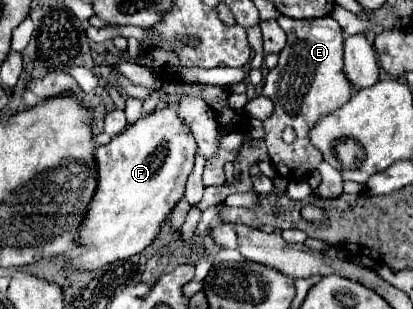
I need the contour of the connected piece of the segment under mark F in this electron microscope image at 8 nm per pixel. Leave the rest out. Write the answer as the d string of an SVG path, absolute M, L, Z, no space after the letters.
M174 103L138 119L108 145L100 145L94 151L98 189L86 209L82 229L78 229L78 245L84 247L84 253L68 259L66 265L76 271L94 271L106 263L142 253L158 237L166 215L184 195L194 155L196 141L178 119Z

